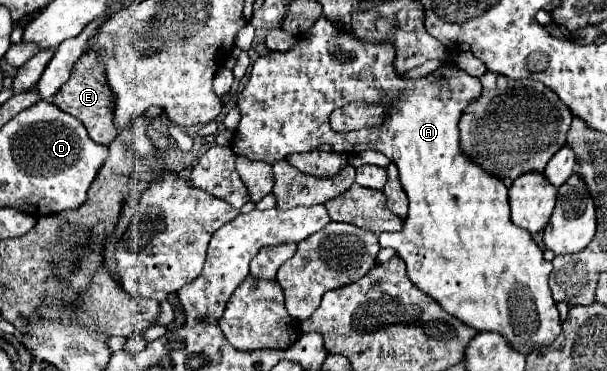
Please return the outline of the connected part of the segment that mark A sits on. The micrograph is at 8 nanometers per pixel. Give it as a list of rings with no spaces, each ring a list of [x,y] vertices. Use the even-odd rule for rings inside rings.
[[[321,16],[305,34],[303,38],[299,40],[297,36],[297,44],[287,50],[287,52],[277,52],[277,50],[271,50],[269,54],[263,54],[259,56],[253,66],[251,66],[251,76],[247,80],[247,86],[239,92],[239,98],[237,98],[237,110],[241,112],[241,122],[237,126],[237,132],[235,132],[235,138],[233,138],[233,152],[237,156],[245,156],[249,160],[261,160],[261,162],[267,162],[267,164],[273,164],[273,162],[281,162],[281,160],[287,160],[291,154],[303,154],[303,152],[311,152],[311,150],[317,150],[319,146],[323,144],[329,144],[333,152],[347,152],[347,154],[357,154],[357,152],[365,152],[365,150],[379,150],[383,152],[391,162],[397,164],[399,168],[399,176],[401,176],[401,184],[403,184],[403,190],[407,192],[407,198],[409,198],[409,214],[407,214],[407,220],[405,220],[405,228],[401,232],[382,232],[377,236],[379,238],[379,246],[381,248],[393,248],[407,264],[407,276],[409,280],[421,288],[427,296],[435,298],[445,312],[453,314],[455,318],[459,318],[461,322],[465,322],[467,326],[473,326],[475,330],[483,332],[483,330],[493,330],[493,332],[499,332],[507,338],[507,342],[523,352],[523,354],[529,354],[533,352],[535,348],[539,346],[547,346],[551,344],[559,332],[561,332],[561,320],[559,320],[559,312],[555,308],[555,302],[551,298],[551,290],[547,286],[549,282],[549,274],[551,274],[551,262],[545,262],[543,258],[543,250],[535,244],[533,236],[529,234],[529,230],[525,228],[519,228],[511,222],[511,212],[509,212],[509,202],[507,202],[507,186],[503,184],[503,180],[499,178],[493,178],[489,172],[481,170],[481,166],[477,166],[473,160],[465,158],[465,154],[461,154],[461,138],[459,138],[459,130],[457,130],[457,122],[461,120],[461,110],[465,110],[465,106],[469,106],[469,102],[473,102],[473,98],[479,98],[481,96],[481,82],[479,78],[475,76],[469,76],[467,72],[459,70],[459,68],[437,68],[435,72],[423,76],[423,78],[417,78],[417,80],[405,80],[401,72],[395,70],[393,66],[395,62],[395,48],[391,42],[379,42],[379,44],[373,44],[373,42],[361,42],[351,30],[349,26],[343,26],[341,22],[333,22],[331,18],[325,18]],[[349,102],[363,102],[363,104],[377,104],[377,106],[385,106],[389,112],[385,116],[385,122],[375,126],[375,128],[363,128],[361,132],[335,132],[331,130],[329,126],[329,116],[335,108],[341,108]]]

